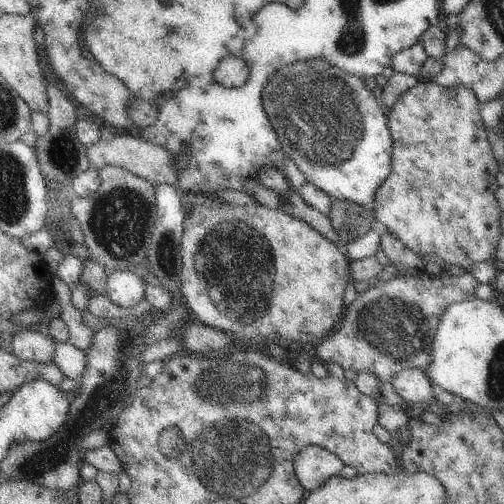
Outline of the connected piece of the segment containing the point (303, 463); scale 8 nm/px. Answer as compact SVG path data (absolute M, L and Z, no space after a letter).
M311 445L294 456L294 471L299 484L310 494L328 478L339 475L345 465L326 448Z

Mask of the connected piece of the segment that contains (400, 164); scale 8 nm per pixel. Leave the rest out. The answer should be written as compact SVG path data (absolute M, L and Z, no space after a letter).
M419 81L398 98L388 114L392 136L391 172L376 192L371 209L376 224L394 232L395 236L416 256L432 254L441 263L452 264L470 271L481 261L496 257L502 236L501 209L496 200L496 174L501 172L492 156L492 144L482 124L481 103L468 88L446 88L436 82Z

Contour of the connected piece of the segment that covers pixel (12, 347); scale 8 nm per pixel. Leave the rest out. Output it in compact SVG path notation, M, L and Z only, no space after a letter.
M23 330L10 336L8 342L8 349L21 360L48 364L54 358L56 342L44 330Z

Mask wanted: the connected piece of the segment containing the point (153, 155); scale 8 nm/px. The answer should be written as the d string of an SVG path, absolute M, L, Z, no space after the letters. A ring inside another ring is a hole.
M116 132L116 138L111 141L100 138L96 144L90 145L90 148L86 147L86 156L90 169L100 170L104 166L118 166L148 180L153 187L160 186L160 184L178 185L178 168L174 164L174 156L162 146L156 146L142 138L134 138L127 133Z

